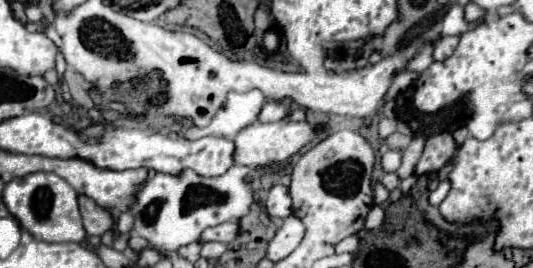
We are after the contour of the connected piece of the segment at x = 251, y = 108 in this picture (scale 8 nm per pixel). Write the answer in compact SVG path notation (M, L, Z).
M250 90L244 94L230 92L226 104L214 116L212 124L204 128L206 130L204 136L224 136L224 138L236 136L244 126L256 122L264 102L266 98L260 90Z

